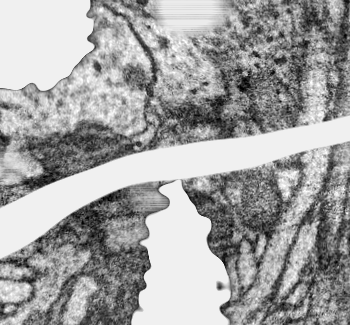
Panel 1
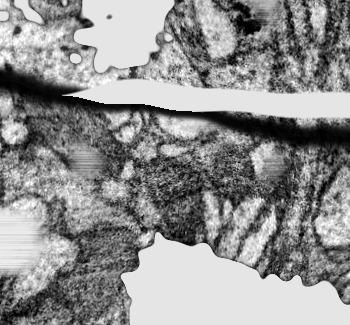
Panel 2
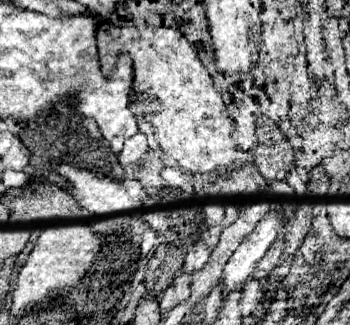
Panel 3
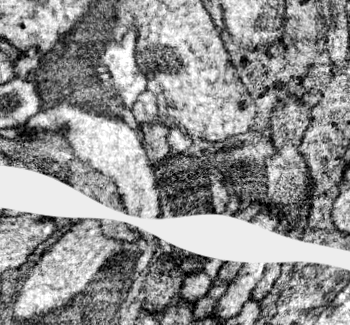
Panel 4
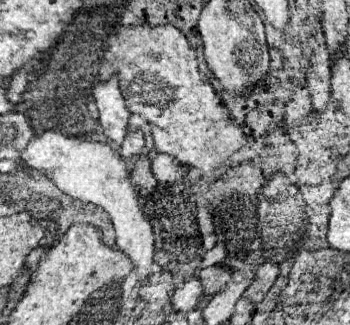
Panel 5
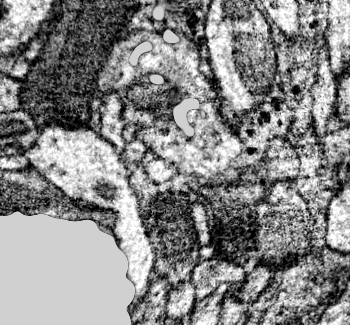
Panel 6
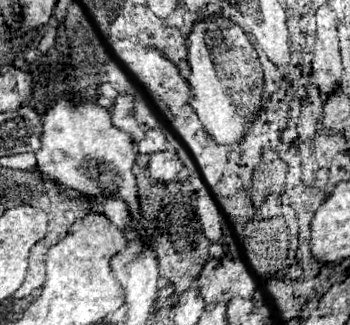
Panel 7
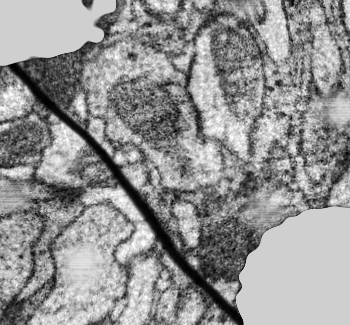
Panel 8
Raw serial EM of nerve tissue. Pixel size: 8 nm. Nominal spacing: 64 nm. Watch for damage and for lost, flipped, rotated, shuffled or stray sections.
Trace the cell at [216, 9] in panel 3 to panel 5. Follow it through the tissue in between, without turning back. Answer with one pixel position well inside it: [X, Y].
[235, 46]

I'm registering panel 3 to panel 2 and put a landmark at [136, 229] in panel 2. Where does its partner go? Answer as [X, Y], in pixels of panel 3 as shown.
[145, 224]

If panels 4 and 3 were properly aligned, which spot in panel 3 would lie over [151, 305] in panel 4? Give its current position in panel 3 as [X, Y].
[148, 300]

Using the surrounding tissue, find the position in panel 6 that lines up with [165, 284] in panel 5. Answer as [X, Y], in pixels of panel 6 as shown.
[164, 283]

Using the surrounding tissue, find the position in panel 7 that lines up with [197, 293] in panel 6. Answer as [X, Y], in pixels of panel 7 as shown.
[210, 289]

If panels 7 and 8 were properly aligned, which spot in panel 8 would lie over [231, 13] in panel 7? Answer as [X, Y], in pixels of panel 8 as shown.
[236, 1]

